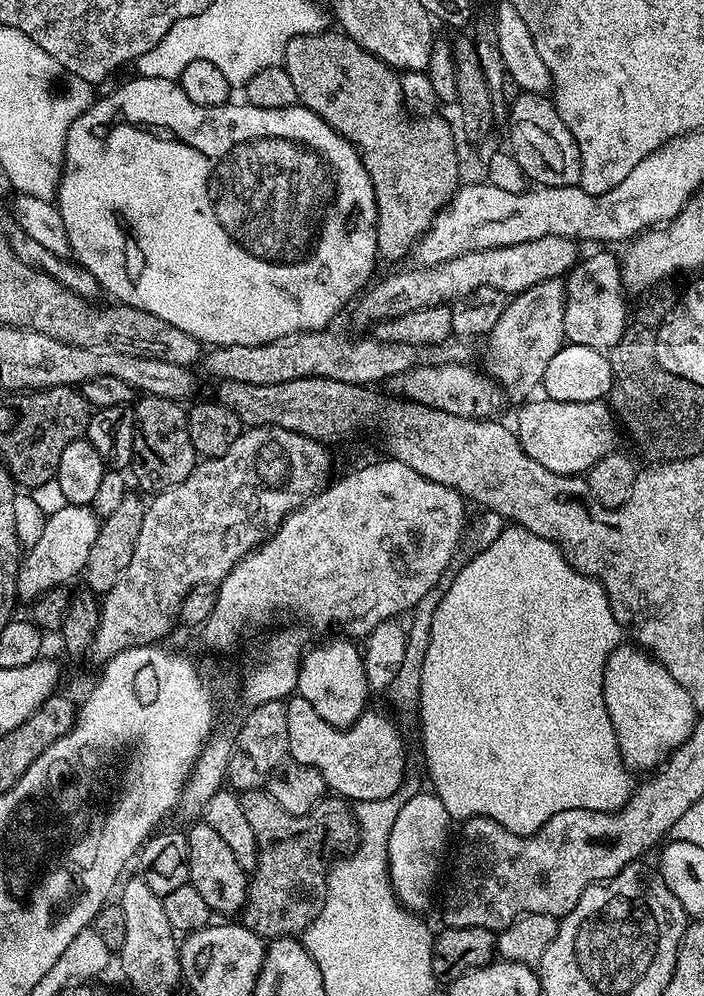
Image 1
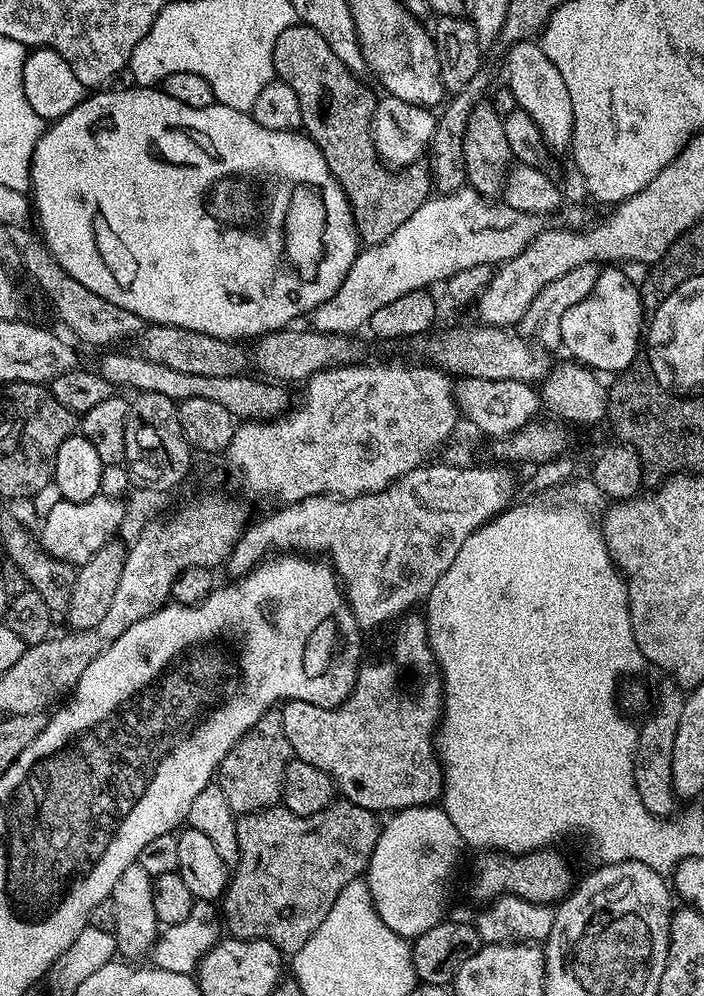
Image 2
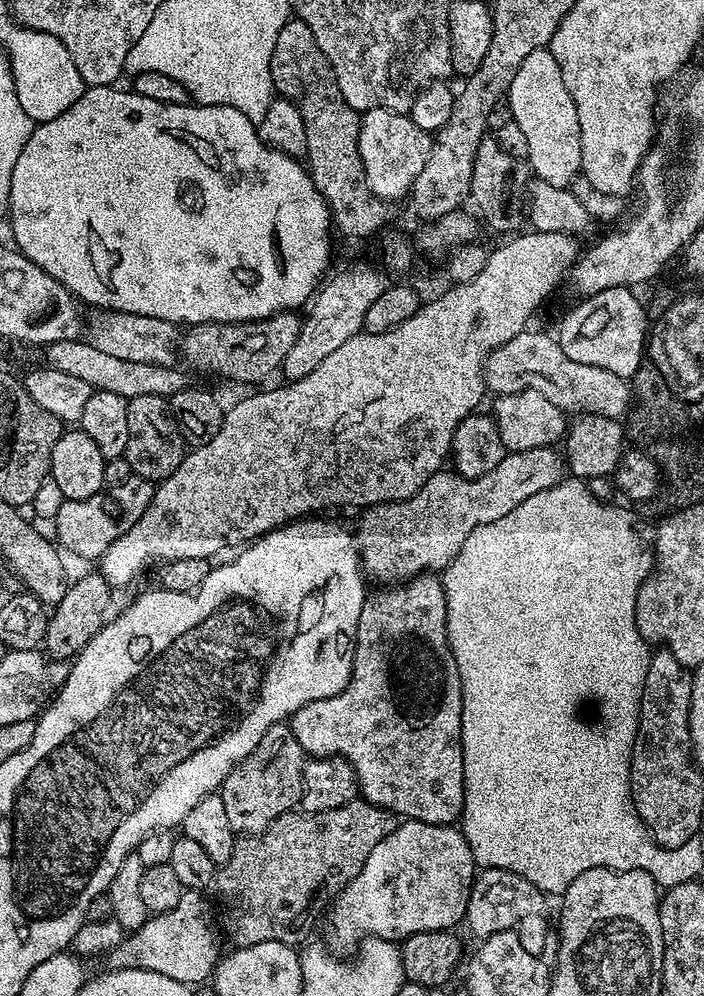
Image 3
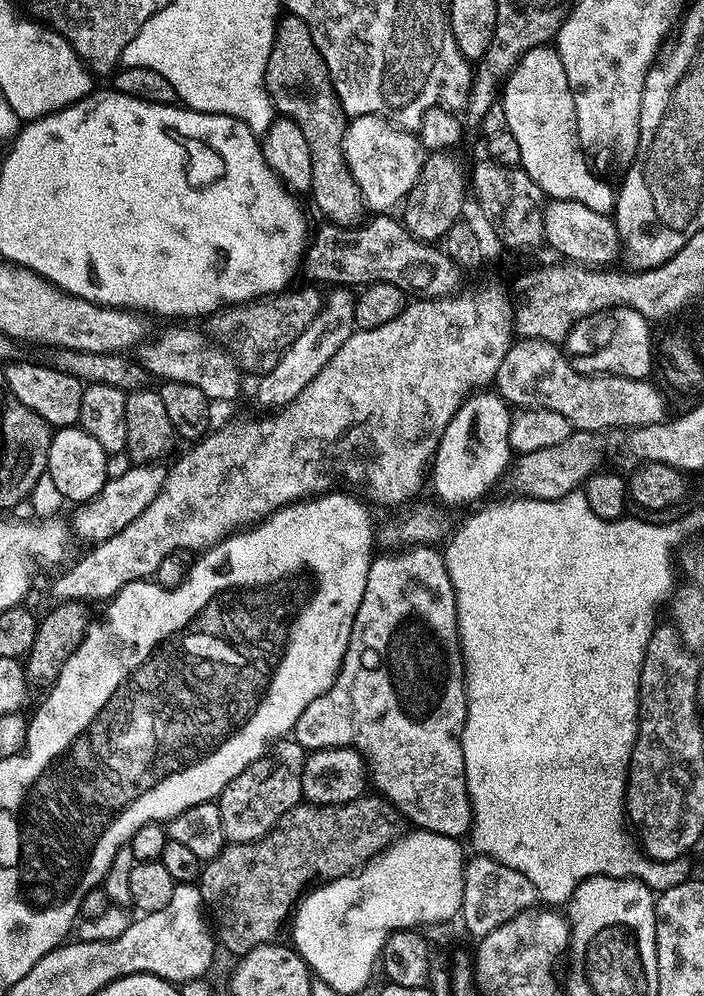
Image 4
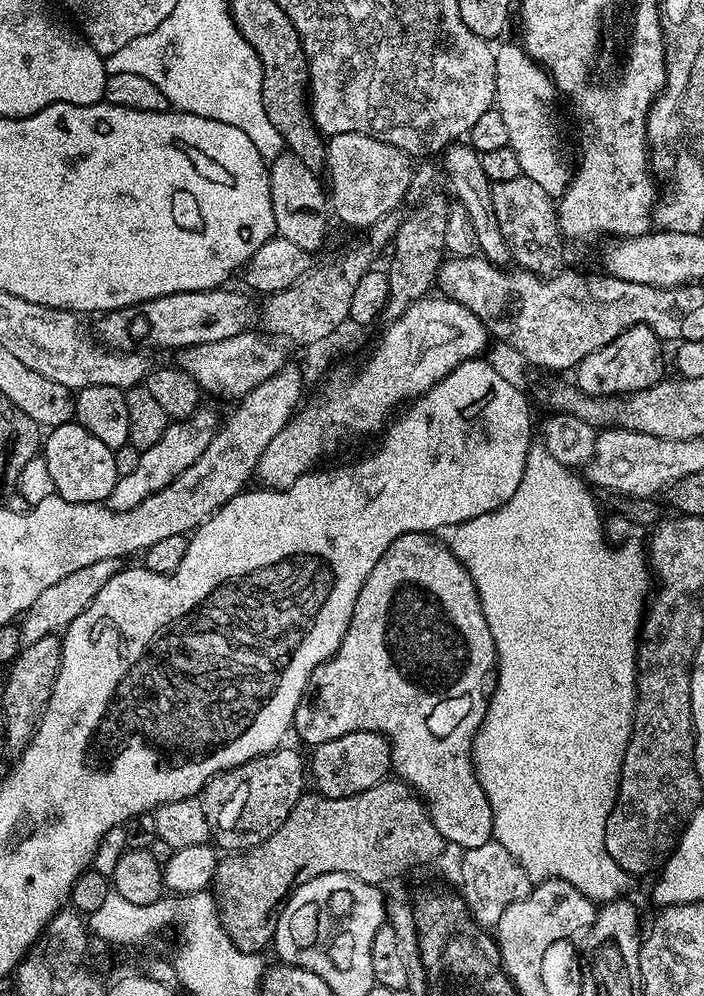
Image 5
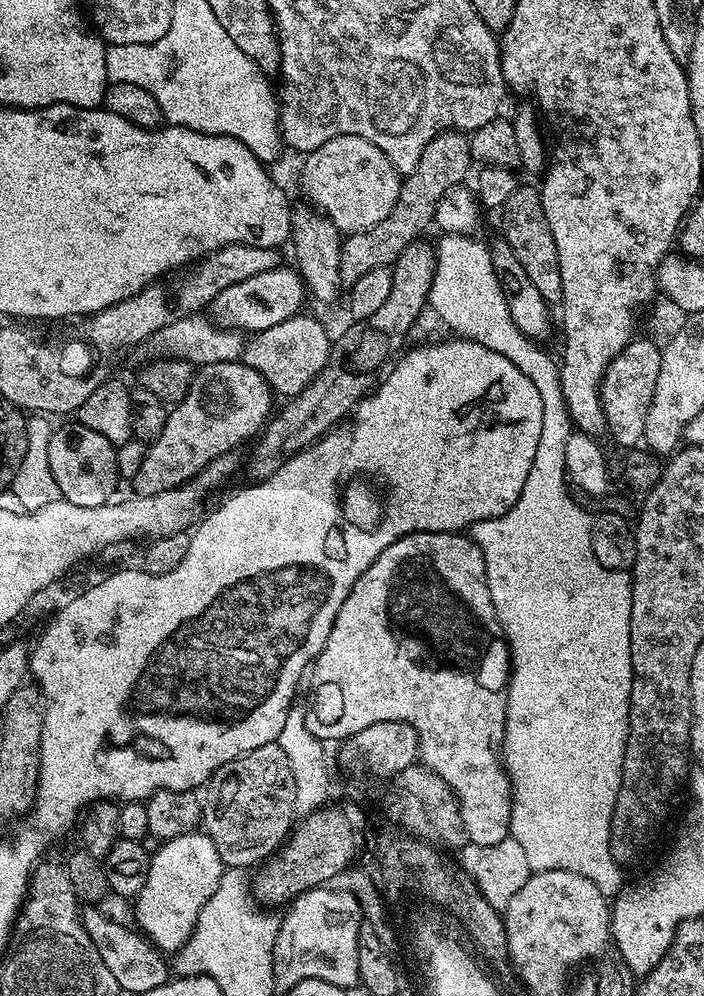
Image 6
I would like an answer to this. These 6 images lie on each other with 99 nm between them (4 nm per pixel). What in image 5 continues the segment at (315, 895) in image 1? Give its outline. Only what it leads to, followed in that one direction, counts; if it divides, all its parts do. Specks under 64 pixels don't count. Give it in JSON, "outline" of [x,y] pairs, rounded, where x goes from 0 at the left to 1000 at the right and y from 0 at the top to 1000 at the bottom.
{"outline":[[[548,781],[514,797],[497,801],[463,801],[453,797],[433,797],[423,801],[418,813],[406,817],[406,825],[366,849],[347,855],[324,857],[308,866],[298,895],[307,902],[313,928],[327,946],[345,956],[374,957],[374,952],[392,943],[393,913],[419,896],[423,890],[470,876],[490,876],[521,888],[541,890],[551,885],[567,885],[572,876],[619,863],[634,852],[628,837],[616,829],[608,808],[580,787],[563,781]]]}

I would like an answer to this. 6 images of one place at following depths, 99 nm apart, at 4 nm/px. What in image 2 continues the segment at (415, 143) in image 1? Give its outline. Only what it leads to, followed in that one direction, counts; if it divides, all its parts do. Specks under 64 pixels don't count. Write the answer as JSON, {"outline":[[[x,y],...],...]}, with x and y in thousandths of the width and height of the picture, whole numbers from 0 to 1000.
{"outline":[[[416,22],[401,34],[386,55],[389,73],[423,94],[426,119],[433,134],[459,153],[466,168],[484,182],[511,181],[497,200],[504,209],[511,240],[518,246],[547,245],[605,204],[616,189],[607,168],[591,163],[572,170],[553,171],[537,160],[528,127],[536,101],[504,80],[501,73],[469,50],[463,38],[438,24]]]}

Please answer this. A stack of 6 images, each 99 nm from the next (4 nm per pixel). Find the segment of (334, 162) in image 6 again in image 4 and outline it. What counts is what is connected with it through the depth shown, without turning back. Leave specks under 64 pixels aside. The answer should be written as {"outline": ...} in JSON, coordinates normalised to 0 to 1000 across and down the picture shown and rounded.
{"outline":[[[501,116],[493,121],[486,151],[518,206],[530,214],[551,215],[588,187],[605,160],[605,152],[584,132],[547,120],[544,116]]]}

